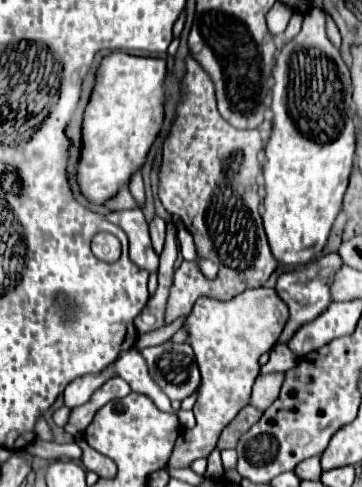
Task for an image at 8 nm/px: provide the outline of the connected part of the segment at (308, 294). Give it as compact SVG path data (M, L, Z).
M329 253L329 255L323 255L321 259L309 263L309 265L303 265L303 267L297 267L293 271L287 271L283 273L279 279L277 279L277 285L275 285L275 291L277 295L283 299L283 303L287 303L289 307L289 321L279 337L279 343L287 343L291 339L291 335L303 325L303 323L309 323L313 321L315 317L319 317L331 303L331 293L329 293L329 287L331 287L331 281L333 281L333 275L335 271L341 267L341 257L337 253Z

